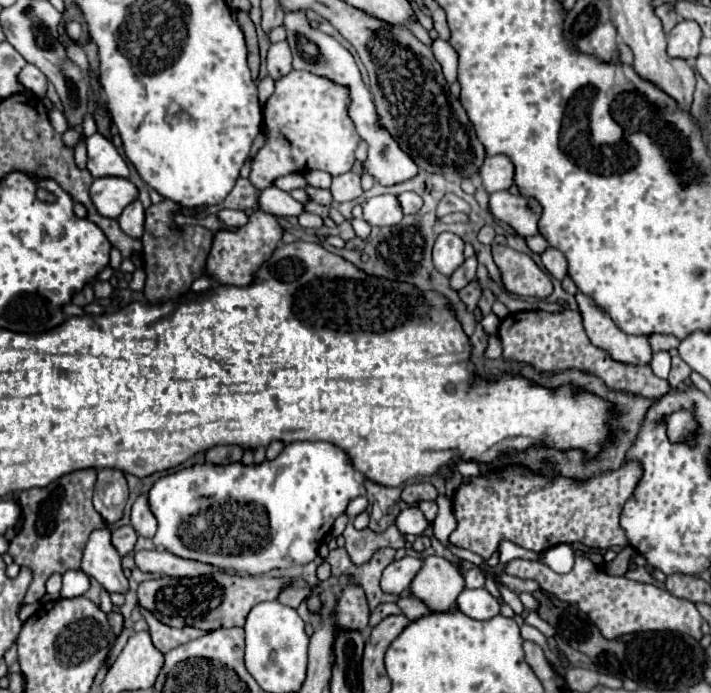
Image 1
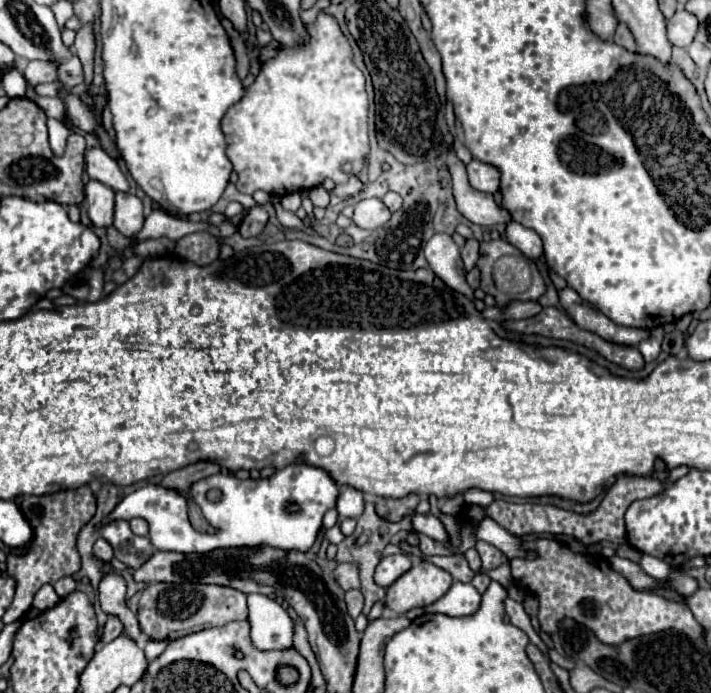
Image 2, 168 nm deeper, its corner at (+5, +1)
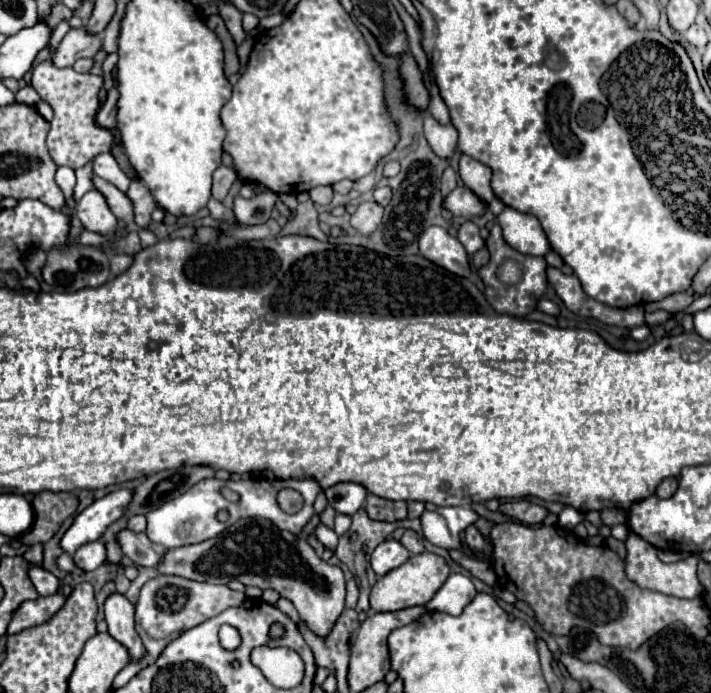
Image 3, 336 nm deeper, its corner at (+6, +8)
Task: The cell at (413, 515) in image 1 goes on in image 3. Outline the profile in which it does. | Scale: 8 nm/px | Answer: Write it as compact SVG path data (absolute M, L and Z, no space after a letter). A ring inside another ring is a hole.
M438 507L436 511L422 513L424 537L444 549L460 549L460 531L476 523L478 513L472 507Z

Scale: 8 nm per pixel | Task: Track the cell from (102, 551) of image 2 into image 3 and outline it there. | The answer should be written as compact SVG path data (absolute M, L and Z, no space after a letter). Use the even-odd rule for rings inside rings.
M100 541L82 545L72 559L82 571L94 571L104 563L104 545L100 545Z

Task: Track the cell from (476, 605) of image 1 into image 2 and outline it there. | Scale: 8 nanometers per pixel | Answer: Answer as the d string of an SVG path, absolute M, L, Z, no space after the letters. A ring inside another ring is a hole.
M455 582L441 600L437 600L433 606L425 610L441 612L447 616L471 616L479 610L479 604L481 604L481 594L475 590L473 584Z

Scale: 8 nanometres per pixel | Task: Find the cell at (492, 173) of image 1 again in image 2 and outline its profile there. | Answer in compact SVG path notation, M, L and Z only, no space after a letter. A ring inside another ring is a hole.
M473 158L467 164L467 176L469 176L469 184L475 190L489 192L489 194L495 194L499 190L501 172L495 166L491 166L491 164L485 164L485 162Z

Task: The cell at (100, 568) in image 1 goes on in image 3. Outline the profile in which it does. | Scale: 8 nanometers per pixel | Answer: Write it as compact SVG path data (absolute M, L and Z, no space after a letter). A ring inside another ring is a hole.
M120 593L108 597L104 605L108 633L128 649L132 661L140 661L144 657L144 645L134 631L134 605Z

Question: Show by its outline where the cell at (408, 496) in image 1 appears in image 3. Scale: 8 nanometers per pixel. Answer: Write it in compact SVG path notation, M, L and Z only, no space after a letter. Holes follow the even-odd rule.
M368 495L366 497L366 513L374 521L400 521L400 519L406 519L406 503Z

